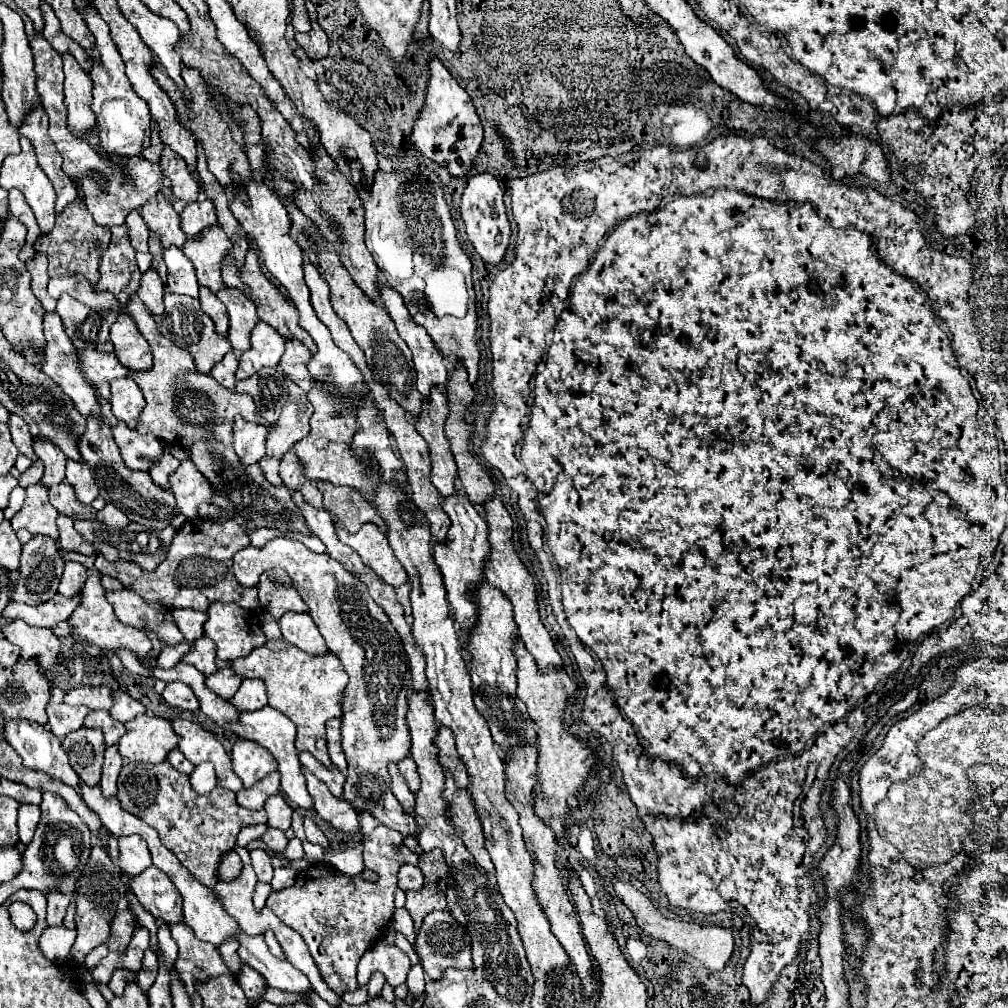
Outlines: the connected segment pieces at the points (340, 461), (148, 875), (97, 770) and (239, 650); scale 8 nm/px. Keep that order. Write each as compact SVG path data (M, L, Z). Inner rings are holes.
M315 383L313 389L307 393L311 405L315 407L315 413L309 419L311 431L305 439L293 445L293 451L299 455L299 463L303 465L303 475L313 481L329 481L333 485L349 485L353 489L361 489L361 493L369 493L377 483L377 475L371 475L371 471L361 465L349 451L349 443L353 439L353 431L357 431L357 419L353 419L353 405L345 397L335 397L323 391L321 383ZM335 413L341 413L341 417L335 417Z
M151 865L147 867L147 871L133 877L131 883L129 883L129 875L125 873L121 873L121 879L125 883L125 889L131 887L137 901L143 905L143 909L149 911L157 921L163 923L183 921L181 895L161 869Z
M81 727L69 733L61 741L61 747L67 751L71 767L77 771L83 783L99 783L105 751L101 731Z
M211 603L203 635L217 645L217 659L235 661L261 647L267 639L261 631L259 617L241 609L237 603Z

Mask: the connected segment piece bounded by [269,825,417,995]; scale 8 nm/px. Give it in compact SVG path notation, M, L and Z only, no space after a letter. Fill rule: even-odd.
M377 825L373 833L364 837L362 844L365 869L377 875L375 883L363 879L361 875L345 877L333 867L319 863L299 871L293 887L273 891L269 895L271 911L303 937L323 981L337 995L359 987L357 963L363 953L383 937L395 911L393 895L397 889L397 871L405 863L417 863L417 855L403 845L401 833L385 825Z

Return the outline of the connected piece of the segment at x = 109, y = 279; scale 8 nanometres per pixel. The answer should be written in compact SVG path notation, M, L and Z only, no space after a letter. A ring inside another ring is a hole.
M111 227L111 241L101 257L97 291L111 291L121 303L127 303L129 297L139 289L141 273L135 263L135 249L127 239L127 227Z

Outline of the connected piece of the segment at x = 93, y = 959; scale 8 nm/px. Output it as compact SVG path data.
M99 945L97 949L93 949L93 951L87 955L87 959L85 959L85 967L91 971L91 969L93 969L93 967L95 967L107 953L109 953L109 949L107 949L105 945Z

